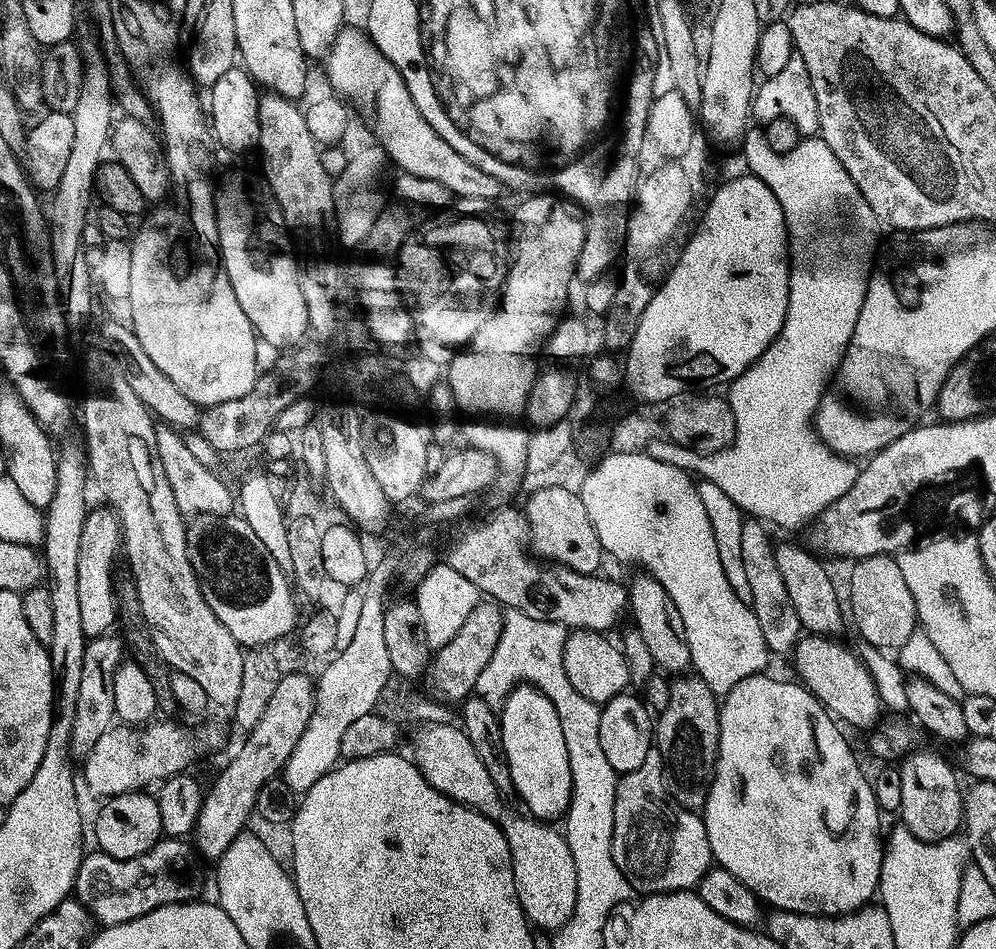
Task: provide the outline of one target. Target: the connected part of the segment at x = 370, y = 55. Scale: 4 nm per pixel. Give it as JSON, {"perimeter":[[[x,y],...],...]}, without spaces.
{"perimeter":[[[342,27],[322,63],[328,84],[332,87],[329,89],[349,105],[357,104],[372,119],[375,143],[395,167],[396,164],[400,167],[403,175],[430,178],[446,186],[453,197],[460,199],[461,196],[464,202],[496,200],[505,195],[506,189],[498,178],[490,178],[490,174],[466,162],[458,150],[450,150],[450,145],[434,134],[434,126],[430,126],[430,122],[422,118],[422,110],[414,106],[414,98],[410,98],[410,90],[406,90],[402,74],[398,74],[394,62],[390,62],[386,54],[374,46],[365,29]]]}

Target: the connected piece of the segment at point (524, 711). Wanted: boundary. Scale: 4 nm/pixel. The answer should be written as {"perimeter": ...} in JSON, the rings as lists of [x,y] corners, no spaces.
{"perimeter":[[[517,684],[500,705],[498,717],[498,738],[508,763],[508,776],[513,790],[525,804],[527,815],[545,822],[559,821],[567,813],[572,797],[572,775],[566,737],[562,735],[562,722],[558,710],[554,710],[554,702],[534,686]]]}

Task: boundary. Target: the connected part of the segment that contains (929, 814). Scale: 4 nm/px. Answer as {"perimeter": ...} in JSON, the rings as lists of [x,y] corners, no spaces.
{"perimeter":[[[912,750],[899,761],[902,778],[902,806],[898,816],[902,818],[903,827],[910,830],[918,839],[927,844],[935,844],[937,840],[946,840],[961,831],[964,822],[965,793],[960,792],[960,780],[956,777],[957,769],[939,760],[932,752]]]}

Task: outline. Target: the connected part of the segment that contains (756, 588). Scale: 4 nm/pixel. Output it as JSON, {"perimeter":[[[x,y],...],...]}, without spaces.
{"perimeter":[[[745,519],[741,533],[742,563],[746,582],[750,587],[752,612],[758,618],[769,651],[775,655],[776,653],[787,655],[795,648],[802,629],[790,594],[783,585],[782,574],[779,573],[774,542],[770,540],[765,528],[767,527],[758,519]]]}

